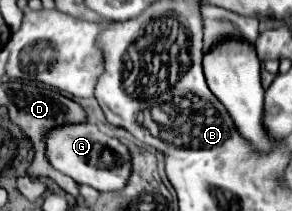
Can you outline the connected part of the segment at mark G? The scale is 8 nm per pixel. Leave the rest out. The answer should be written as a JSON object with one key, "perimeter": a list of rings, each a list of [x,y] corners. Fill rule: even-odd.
{"perimeter":[[[75,124],[57,128],[57,132],[49,134],[47,140],[47,156],[49,162],[63,174],[71,176],[79,184],[87,184],[97,188],[99,192],[119,192],[127,186],[131,178],[131,152],[117,138],[105,136],[93,124]]]}

